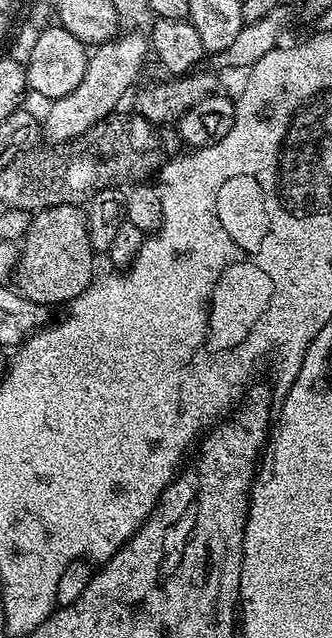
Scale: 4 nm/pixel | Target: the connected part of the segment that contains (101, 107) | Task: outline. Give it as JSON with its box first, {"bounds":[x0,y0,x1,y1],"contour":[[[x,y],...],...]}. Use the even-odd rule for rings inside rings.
{"bounds":[41,32,149,146],"contour":[[[127,32],[106,40],[98,45],[87,57],[85,76],[81,84],[69,94],[50,101],[47,117],[41,120],[41,132],[52,145],[63,146],[75,140],[85,130],[102,125],[105,117],[120,107],[119,99],[131,88],[131,83],[139,76],[143,59],[149,56],[149,40],[139,32]]]}

